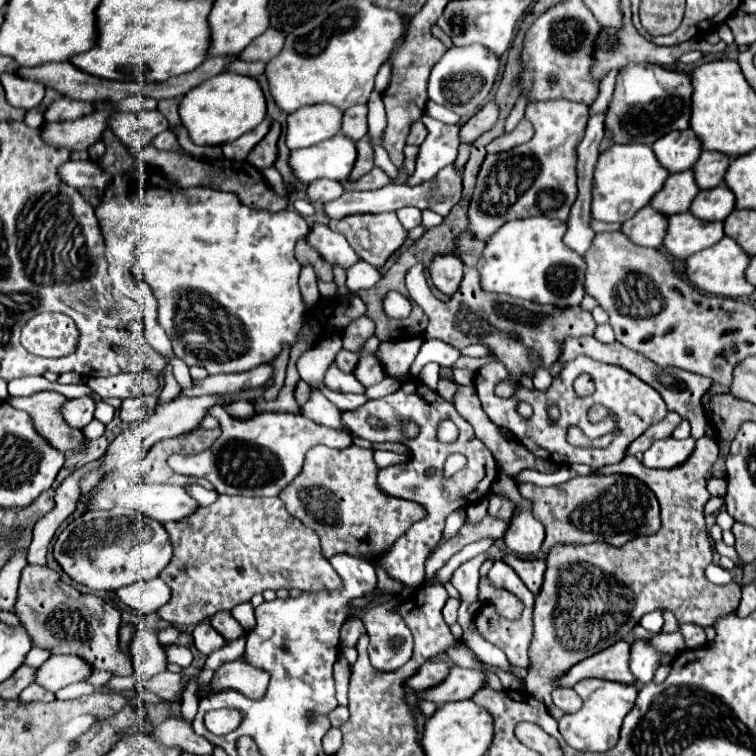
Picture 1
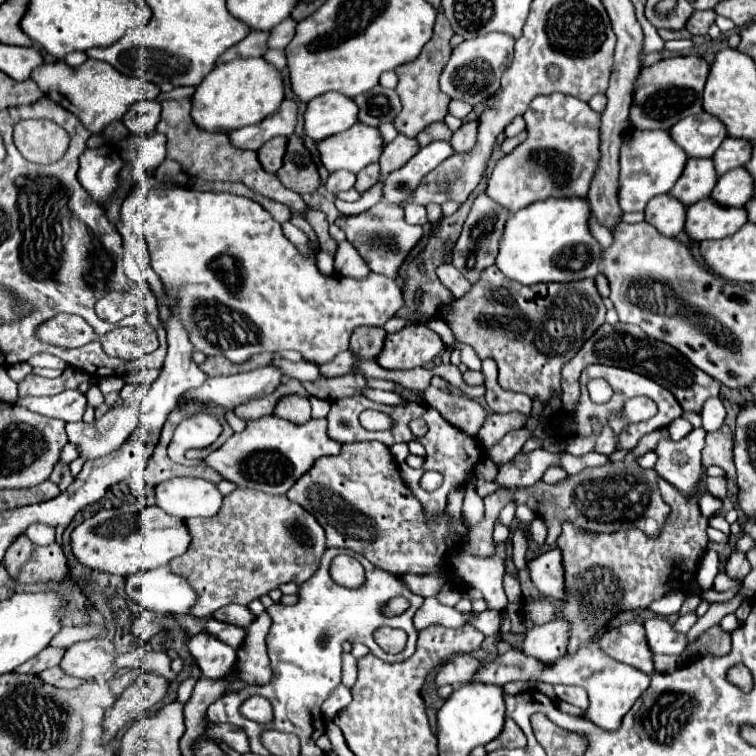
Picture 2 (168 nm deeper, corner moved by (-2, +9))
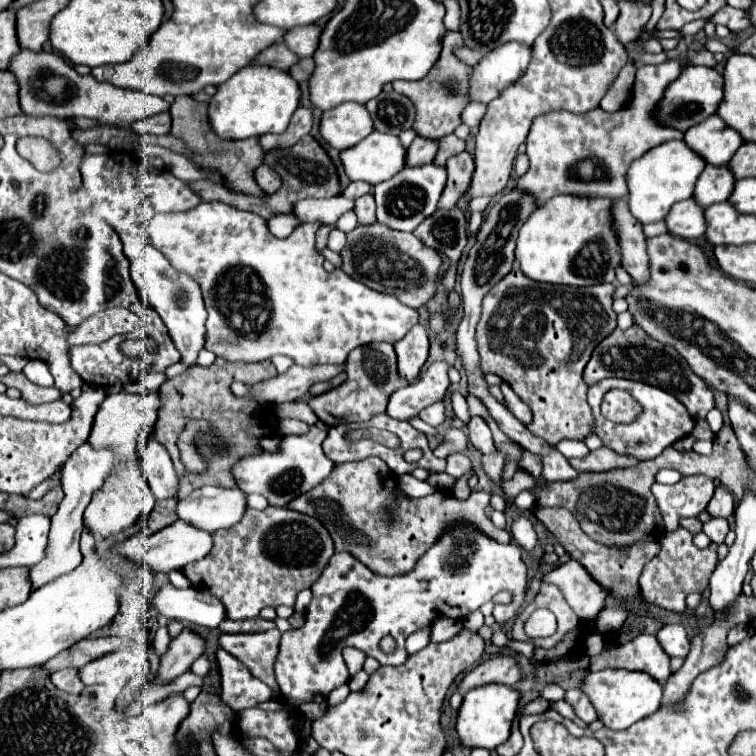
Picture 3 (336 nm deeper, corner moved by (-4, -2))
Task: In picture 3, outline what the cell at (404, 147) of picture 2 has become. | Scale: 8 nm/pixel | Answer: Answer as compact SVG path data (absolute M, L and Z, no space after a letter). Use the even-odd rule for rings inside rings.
M415 137L413 143L407 149L405 155L405 165L407 167L417 167L417 165L425 165L431 163L435 157L435 143L431 139L423 139L423 137Z

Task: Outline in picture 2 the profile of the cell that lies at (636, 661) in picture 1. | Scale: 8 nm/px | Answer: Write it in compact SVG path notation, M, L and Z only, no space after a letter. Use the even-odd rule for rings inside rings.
M647 618L645 632L653 654L681 654L687 648L687 636L677 632L667 618Z

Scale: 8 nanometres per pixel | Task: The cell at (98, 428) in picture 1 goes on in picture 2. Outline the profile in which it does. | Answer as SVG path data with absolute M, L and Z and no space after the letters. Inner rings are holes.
M68 442L64 446L64 448L60 454L59 462L69 465L78 456L79 456L79 450L78 450L77 446Z

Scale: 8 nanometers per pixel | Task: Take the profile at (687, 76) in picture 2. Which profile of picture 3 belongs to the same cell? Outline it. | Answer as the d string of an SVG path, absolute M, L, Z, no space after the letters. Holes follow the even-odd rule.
M685 65L681 75L665 89L663 99L657 103L655 121L659 125L665 125L677 131L687 131L689 127L711 117L717 111L717 105L721 99L723 99L723 77L715 69Z

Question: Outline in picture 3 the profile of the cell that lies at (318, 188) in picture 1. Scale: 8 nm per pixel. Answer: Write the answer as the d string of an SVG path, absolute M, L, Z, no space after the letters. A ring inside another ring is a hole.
M353 181L353 183L349 183L349 185L341 191L341 195L343 195L343 197L347 197L347 199L357 199L357 197L361 197L361 195L369 193L369 191L371 191L371 185L369 185L369 183Z

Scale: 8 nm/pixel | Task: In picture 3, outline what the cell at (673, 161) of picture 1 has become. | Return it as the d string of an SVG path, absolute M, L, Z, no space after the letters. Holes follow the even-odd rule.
M717 115L685 131L683 141L709 165L727 165L733 151L743 143L739 133L727 127Z

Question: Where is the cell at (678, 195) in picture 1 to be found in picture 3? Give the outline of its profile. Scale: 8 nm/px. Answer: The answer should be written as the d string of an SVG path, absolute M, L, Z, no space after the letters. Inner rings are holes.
M707 165L697 179L693 199L699 203L699 207L705 209L713 203L727 201L727 197L733 191L733 185L735 185L735 177L731 175L731 171L727 171L725 165L723 167Z

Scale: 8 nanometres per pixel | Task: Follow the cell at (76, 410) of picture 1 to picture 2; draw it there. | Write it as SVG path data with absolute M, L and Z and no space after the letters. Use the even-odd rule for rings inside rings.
M65 390L61 394L45 396L45 398L17 398L15 404L23 406L31 412L39 412L43 416L61 418L65 422L79 422L83 418L87 400L77 390Z

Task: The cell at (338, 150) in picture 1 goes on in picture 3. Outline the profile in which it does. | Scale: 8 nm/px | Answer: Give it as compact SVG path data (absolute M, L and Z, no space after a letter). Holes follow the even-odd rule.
M373 131L357 145L341 151L339 159L351 181L377 185L403 169L405 149L397 137Z

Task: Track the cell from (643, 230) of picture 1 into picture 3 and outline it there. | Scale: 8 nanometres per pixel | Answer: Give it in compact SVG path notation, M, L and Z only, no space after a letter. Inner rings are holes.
M693 199L675 203L675 207L671 207L671 211L667 213L665 223L671 235L683 237L683 239L697 239L705 231L703 209Z

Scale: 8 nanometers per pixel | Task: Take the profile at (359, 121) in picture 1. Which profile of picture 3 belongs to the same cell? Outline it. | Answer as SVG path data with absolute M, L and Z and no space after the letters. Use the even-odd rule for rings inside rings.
M395 91L381 93L365 107L371 113L373 129L389 135L399 135L403 129L409 129L415 119L415 107L411 101Z

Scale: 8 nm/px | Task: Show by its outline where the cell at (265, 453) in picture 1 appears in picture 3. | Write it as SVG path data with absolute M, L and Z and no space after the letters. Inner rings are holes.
M315 425L305 435L285 435L281 437L277 451L261 449L251 455L243 455L237 463L231 465L231 473L237 481L237 487L243 493L259 493L263 495L269 505L287 507L295 497L307 493L315 485L319 485L335 467L331 459L321 449L327 431L317 429Z

